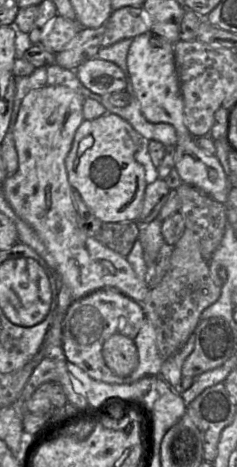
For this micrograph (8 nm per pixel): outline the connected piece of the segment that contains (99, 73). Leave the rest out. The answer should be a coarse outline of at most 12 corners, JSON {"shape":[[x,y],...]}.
{"shape":[[99,58],[75,69],[92,93],[108,97],[126,88],[116,64]]}

